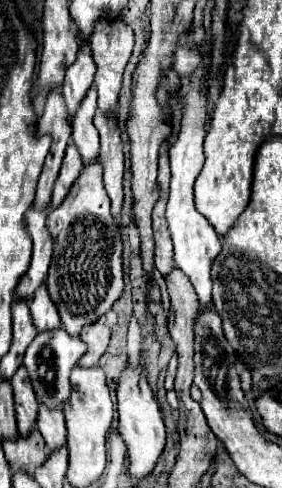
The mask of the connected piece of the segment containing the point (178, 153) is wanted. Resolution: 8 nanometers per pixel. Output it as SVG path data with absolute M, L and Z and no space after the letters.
M206 59L198 65L196 73L188 79L184 79L184 119L182 119L182 133L176 141L176 145L170 149L170 197L166 205L166 221L170 229L170 237L174 243L174 263L176 267L190 279L200 307L210 309L212 307L212 279L210 279L210 267L216 259L216 255L222 249L222 239L218 233L214 233L214 227L194 209L194 193L192 185L204 165L204 125L208 121L208 89L206 89Z

